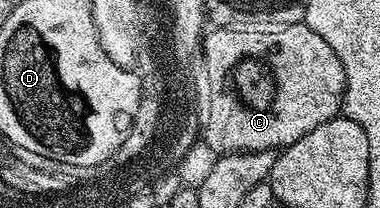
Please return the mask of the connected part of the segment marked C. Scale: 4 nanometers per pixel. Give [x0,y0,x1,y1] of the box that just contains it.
[193,23,346,155]

